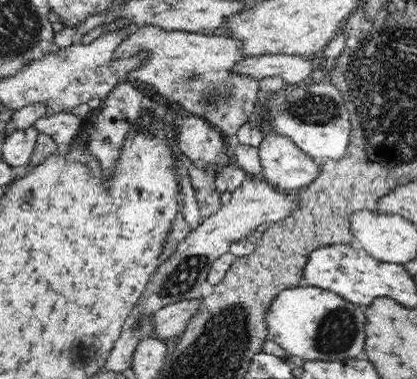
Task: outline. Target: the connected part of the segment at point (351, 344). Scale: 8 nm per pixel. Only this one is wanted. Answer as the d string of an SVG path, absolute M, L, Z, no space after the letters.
M299 286L284 289L273 299L267 309L266 319L269 337L277 342L291 356L305 361L341 361L343 359L365 357L365 309L339 297L335 292L313 286Z

